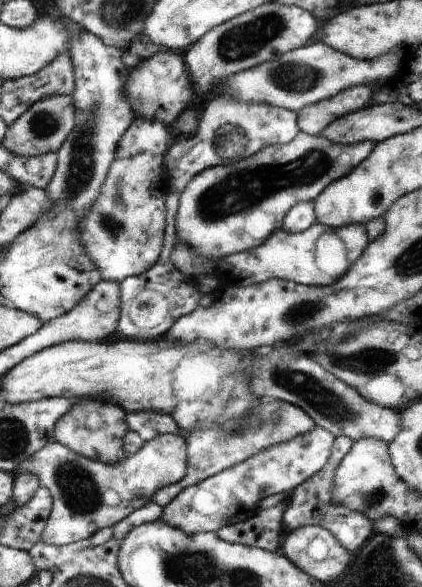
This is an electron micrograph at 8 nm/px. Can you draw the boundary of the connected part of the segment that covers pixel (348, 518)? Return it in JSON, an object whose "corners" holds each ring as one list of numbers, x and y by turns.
{"corners":[[337,436,333,443,332,457,326,463,326,466,318,471,317,474,302,482,296,490,293,490,287,500,289,506,283,515,283,523,291,530,302,526,320,526,325,527,335,535,338,543,342,544,348,551,358,551,374,535,373,522,366,519,364,515,346,509,342,503,336,503,332,499,332,485,334,485,334,475,336,467,340,465,342,458,350,451,353,441,346,436]]}

